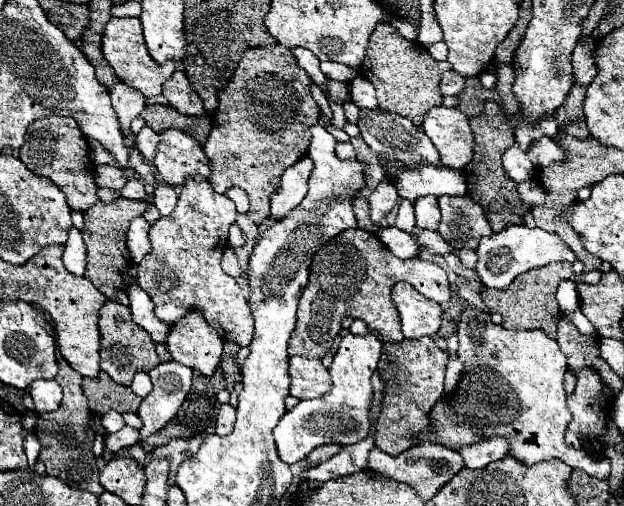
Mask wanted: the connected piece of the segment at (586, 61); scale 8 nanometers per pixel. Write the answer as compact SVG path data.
M586 38L584 44L578 44L572 52L572 78L576 86L588 86L596 76L592 46L594 38Z

